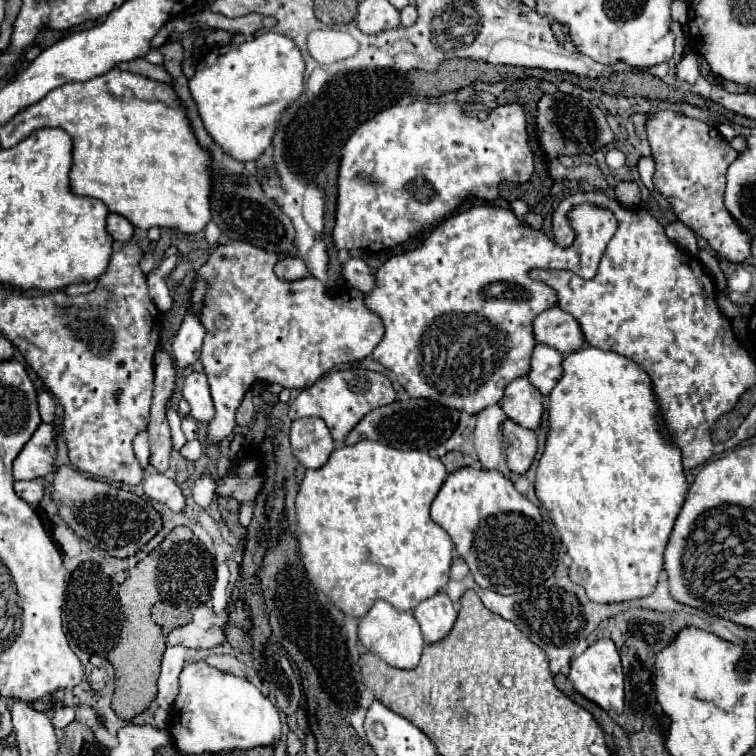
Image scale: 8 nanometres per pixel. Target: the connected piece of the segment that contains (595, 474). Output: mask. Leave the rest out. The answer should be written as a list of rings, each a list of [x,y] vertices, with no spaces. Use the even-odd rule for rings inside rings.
[[[584,344],[580,350],[574,350],[574,352],[568,352],[562,356],[562,378],[558,380],[558,384],[552,388],[552,392],[548,396],[548,436],[546,436],[544,452],[538,460],[534,490],[536,490],[540,504],[548,512],[548,518],[554,522],[562,544],[568,548],[568,554],[572,558],[570,580],[580,584],[586,590],[590,600],[600,602],[600,604],[626,602],[626,600],[636,600],[636,598],[642,598],[642,596],[648,596],[654,592],[658,574],[664,564],[664,548],[668,544],[674,520],[684,504],[688,484],[686,484],[686,476],[684,476],[684,468],[682,468],[680,450],[672,444],[670,434],[664,430],[658,402],[654,398],[652,382],[650,382],[648,374],[636,362],[632,362],[630,358],[620,356],[616,352],[594,348],[590,344]]]

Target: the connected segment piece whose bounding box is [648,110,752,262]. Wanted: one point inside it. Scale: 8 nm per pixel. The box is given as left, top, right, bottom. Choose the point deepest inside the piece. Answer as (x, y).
(691, 157)

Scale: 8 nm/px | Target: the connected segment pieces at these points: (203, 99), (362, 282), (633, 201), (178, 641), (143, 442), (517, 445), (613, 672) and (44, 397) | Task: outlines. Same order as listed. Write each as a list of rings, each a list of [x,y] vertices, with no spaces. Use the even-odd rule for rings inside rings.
[[[264,32],[238,46],[226,44],[212,48],[208,56],[198,64],[196,74],[190,78],[188,86],[198,108],[198,116],[202,118],[202,124],[212,136],[212,140],[234,160],[250,162],[256,160],[272,144],[272,136],[278,126],[278,120],[282,118],[282,112],[302,94],[304,60],[300,56],[298,46],[290,38],[276,32]]]
[[[348,258],[342,264],[342,276],[352,288],[356,288],[356,290],[360,290],[364,294],[370,292],[372,286],[374,286],[372,270],[368,268],[368,264],[362,258]]]
[[[620,180],[620,182],[616,184],[614,192],[616,192],[616,200],[618,200],[620,204],[628,206],[628,208],[638,206],[640,200],[642,200],[642,198],[640,198],[640,188],[638,188],[638,184],[632,182],[632,180]]]
[[[198,604],[194,608],[194,620],[186,626],[174,628],[168,634],[168,646],[186,648],[214,648],[226,640],[224,624],[228,620],[228,610],[214,614],[208,604]]]
[[[142,430],[142,432],[136,434],[136,438],[134,438],[134,452],[136,452],[140,464],[142,464],[144,468],[148,468],[150,450],[148,450],[148,432],[146,432],[146,430]]]
[[[510,418],[502,424],[502,434],[504,434],[504,446],[506,446],[506,462],[508,468],[514,474],[524,474],[528,466],[532,464],[538,442],[534,430],[522,428],[520,424],[514,424]]]
[[[598,638],[580,656],[574,656],[570,662],[568,678],[582,696],[596,702],[610,714],[622,714],[622,710],[624,710],[624,674],[622,674],[620,654],[610,638]]]
[[[48,392],[38,394],[38,410],[40,410],[42,420],[48,422],[48,424],[56,418],[56,404],[54,404],[54,398]]]

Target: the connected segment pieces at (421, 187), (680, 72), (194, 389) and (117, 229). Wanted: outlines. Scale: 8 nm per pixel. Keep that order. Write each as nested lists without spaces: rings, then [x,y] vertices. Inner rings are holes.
[[[412,102],[408,106],[392,106],[376,114],[372,120],[364,122],[360,128],[354,130],[354,134],[348,138],[348,142],[342,148],[342,158],[340,158],[340,168],[338,168],[338,200],[336,200],[336,222],[332,230],[332,242],[336,250],[352,250],[352,248],[366,248],[372,252],[380,252],[384,248],[394,248],[410,238],[414,238],[424,226],[452,214],[460,204],[468,200],[494,200],[498,198],[498,184],[502,181],[513,183],[527,182],[534,172],[534,156],[528,146],[528,134],[526,134],[526,116],[524,110],[518,104],[508,104],[508,106],[498,106],[496,110],[490,112],[490,116],[482,122],[474,116],[468,116],[462,112],[462,108],[454,102],[448,104],[426,104],[426,102]]]
[[[684,54],[678,62],[676,62],[676,68],[674,68],[676,76],[684,82],[690,82],[690,84],[696,84],[698,76],[700,76],[700,70],[698,70],[698,56],[696,54]]]
[[[192,372],[182,388],[184,398],[190,404],[190,416],[198,422],[212,422],[214,418],[214,404],[208,388],[208,378],[202,372]]]
[[[108,214],[108,218],[106,218],[106,230],[108,230],[108,234],[114,240],[118,240],[118,242],[130,242],[134,228],[132,228],[132,224],[124,216],[120,216],[120,214]]]

